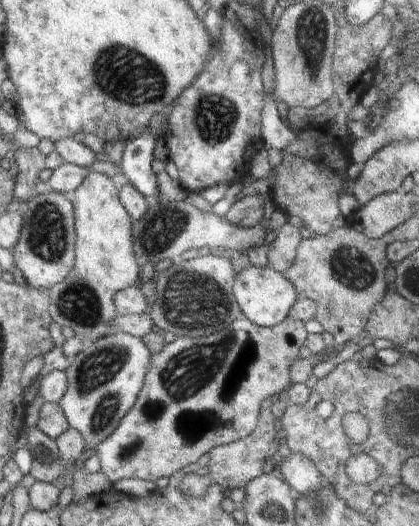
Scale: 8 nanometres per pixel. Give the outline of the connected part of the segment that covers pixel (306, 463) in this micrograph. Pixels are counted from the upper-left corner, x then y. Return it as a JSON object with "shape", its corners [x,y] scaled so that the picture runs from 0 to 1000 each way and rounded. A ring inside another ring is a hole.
{"shape":[[[695,861],[692,867],[671,875],[675,909],[690,920],[702,943],[718,945],[764,932],[776,920],[771,905],[754,894],[752,882],[728,867]]]}

